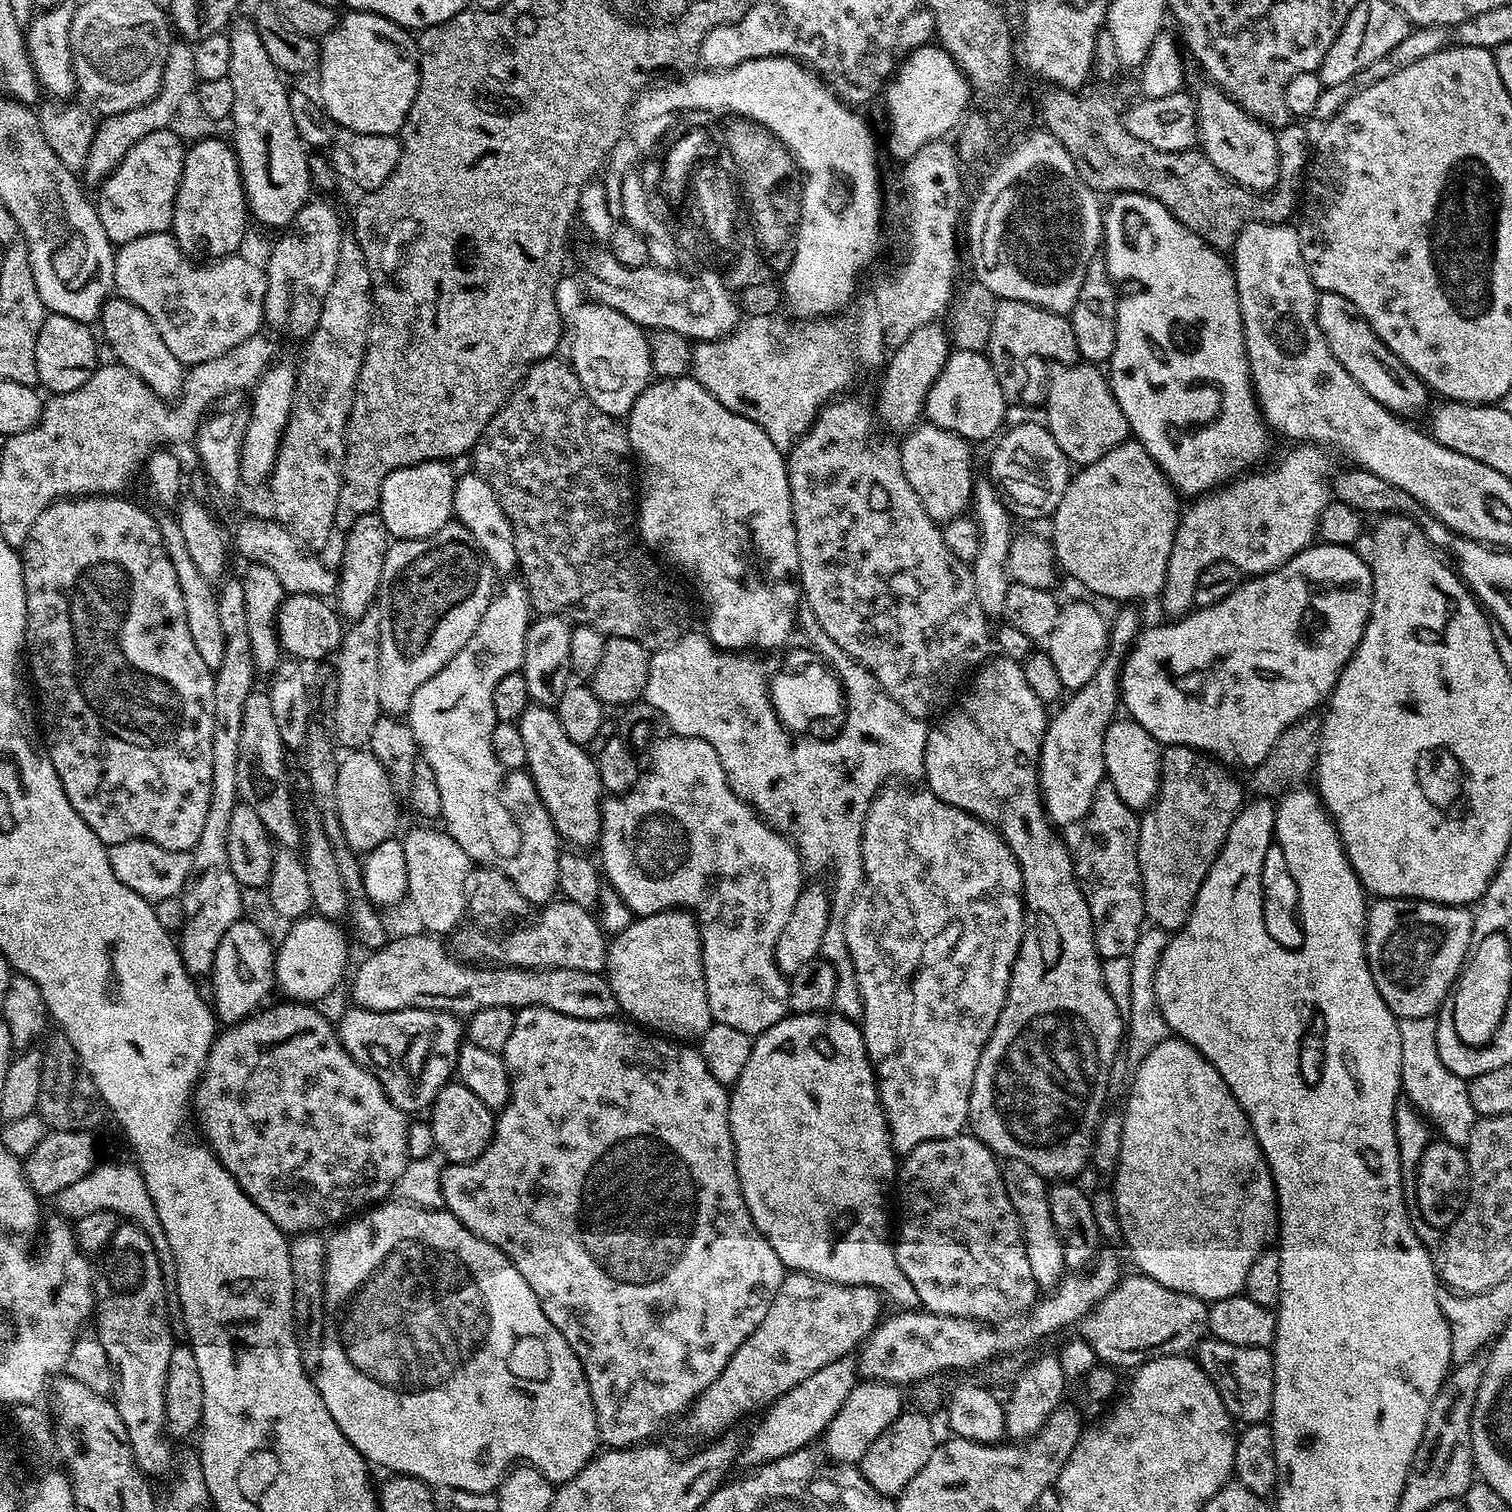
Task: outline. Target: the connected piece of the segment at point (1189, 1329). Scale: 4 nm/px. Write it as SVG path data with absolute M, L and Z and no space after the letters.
M1125 1275L1102 1302L1079 1320L1079 1339L1090 1342L1097 1361L1117 1370L1135 1370L1163 1356L1191 1353L1208 1332L1208 1304L1190 1294L1170 1290L1149 1276L1131 1275Z

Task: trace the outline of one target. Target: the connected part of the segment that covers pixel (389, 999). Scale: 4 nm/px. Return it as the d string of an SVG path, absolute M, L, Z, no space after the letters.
M423 934L424 936L400 936L397 940L389 939L382 947L369 951L368 957L361 962L356 968L356 977L352 980L352 996L357 1005L362 1008L369 1008L375 1012L393 1012L394 1010L406 1010L407 1008L425 1008L426 1010L438 1010L439 1012L450 1012L453 1014L473 1014L488 1008L506 1007L511 1010L519 1010L521 1008L541 1007L546 1009L556 1010L560 1014L566 1014L567 1017L572 1018L586 1018L587 1020L603 1020L613 1017L619 1011L619 1004L616 1000L612 988L609 986L607 979L597 972L572 970L570 968L520 968L516 966L505 965L478 965L475 963L467 963L462 959L457 958L446 947L443 939L437 938L432 934Z

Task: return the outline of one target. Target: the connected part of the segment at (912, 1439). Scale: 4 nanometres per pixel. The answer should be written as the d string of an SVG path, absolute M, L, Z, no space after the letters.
M905 1410L901 1412L900 1417L876 1439L874 1446L870 1446L870 1450L866 1450L866 1454L858 1465L860 1475L864 1476L871 1488L880 1493L881 1496L887 1496L889 1498L899 1497L900 1492L910 1482L910 1478L914 1478L914 1474L918 1474L918 1470L922 1470L922 1466L926 1466L926 1461L930 1459L930 1454L936 1449L938 1443L936 1432L932 1429L932 1424L928 1420L931 1419L919 1410Z

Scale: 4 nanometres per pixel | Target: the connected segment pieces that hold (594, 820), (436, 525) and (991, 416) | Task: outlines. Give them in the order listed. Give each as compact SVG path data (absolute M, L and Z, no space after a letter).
M529 703L518 723L526 745L526 771L550 814L552 825L567 843L569 840L588 850L600 839L600 809L605 795L593 753L588 753L587 747L570 742L553 709Z
M431 460L425 464L415 464L409 468L396 469L382 482L380 491L380 517L386 522L389 537L396 540L421 540L438 530L453 519L452 503L454 490L458 479L457 473L452 473L451 463L443 460Z
M956 350L948 356L940 376L929 388L923 411L932 419L929 421L935 427L955 432L957 436L975 442L988 440L1001 431L1000 423L1004 420L1004 407L1006 407L1004 391L987 355L984 352Z

